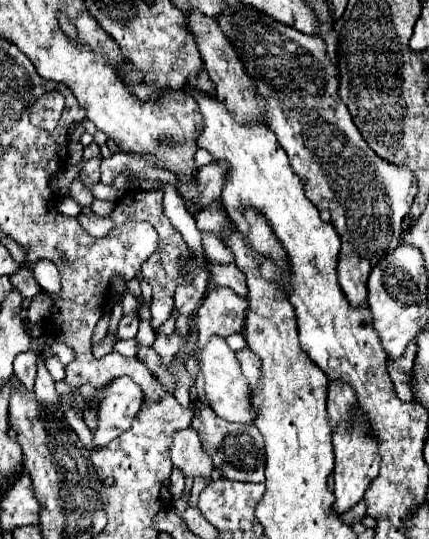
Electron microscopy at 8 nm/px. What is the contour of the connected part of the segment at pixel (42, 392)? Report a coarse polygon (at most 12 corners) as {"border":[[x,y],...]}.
{"border":[[38,364],[34,394],[38,402],[58,404],[60,394],[44,364]]}

